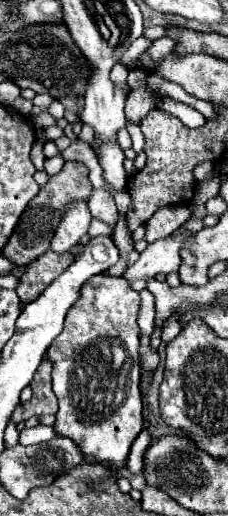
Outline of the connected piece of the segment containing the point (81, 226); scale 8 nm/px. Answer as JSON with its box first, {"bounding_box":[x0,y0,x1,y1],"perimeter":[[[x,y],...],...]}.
{"bounding_box":[50,201,92,253],"perimeter":[[[84,201],[72,203],[68,207],[68,211],[62,215],[62,221],[60,221],[58,231],[56,231],[54,239],[52,239],[50,249],[54,253],[68,253],[88,233],[90,219],[92,219],[92,215],[90,215],[88,205]]]}

